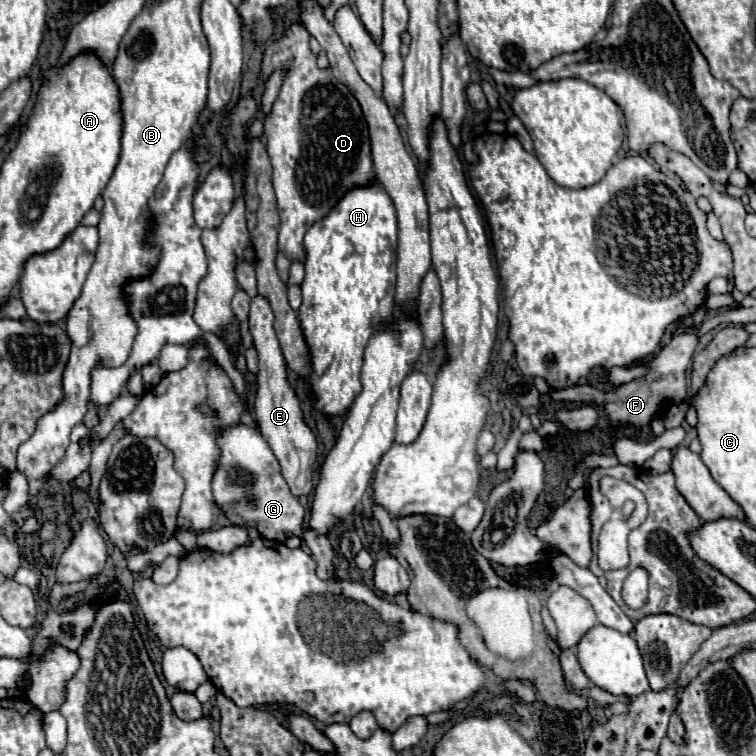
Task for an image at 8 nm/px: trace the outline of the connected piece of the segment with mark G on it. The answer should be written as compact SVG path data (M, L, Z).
M241 424L241 428L229 428L229 432L221 436L221 468L217 468L213 476L213 496L217 504L221 504L225 516L237 526L257 530L261 536L275 542L285 542L289 536L303 538L317 564L317 576L321 580L335 578L331 542L327 536L305 528L305 510L291 494L285 478L281 476L277 458L255 428Z

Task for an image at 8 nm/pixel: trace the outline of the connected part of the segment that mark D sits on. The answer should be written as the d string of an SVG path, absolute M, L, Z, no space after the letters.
M295 24L285 34L267 44L263 60L261 60L261 80L267 80L273 70L287 68L287 78L281 86L281 92L273 104L269 120L265 122L265 138L267 138L267 152L273 166L273 188L277 196L281 228L279 228L279 252L287 256L289 262L305 262L305 248L303 236L305 232L319 220L323 220L337 202L353 188L369 186L377 182L371 148L369 148L369 132L367 122L363 118L361 106L339 80L335 80L331 68L321 70L317 66L317 58L309 48L309 32Z

